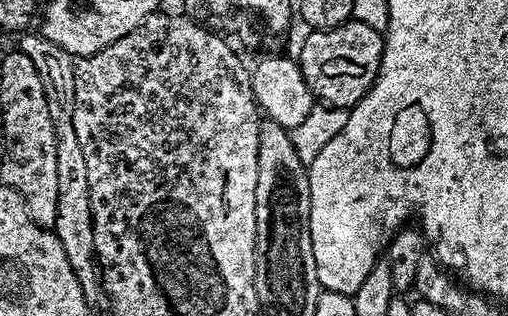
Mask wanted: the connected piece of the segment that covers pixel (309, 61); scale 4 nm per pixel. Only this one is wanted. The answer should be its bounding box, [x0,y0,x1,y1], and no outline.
[295,19,384,108]

